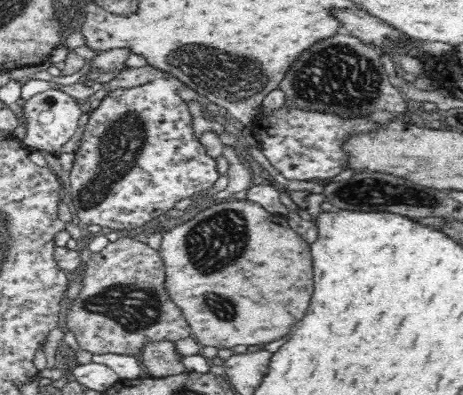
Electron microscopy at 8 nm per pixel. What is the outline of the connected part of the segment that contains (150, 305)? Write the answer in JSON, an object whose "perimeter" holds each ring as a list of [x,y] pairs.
{"perimeter":[[[119,236],[100,252],[91,254],[78,296],[62,317],[65,331],[73,333],[83,351],[93,355],[138,357],[147,340],[161,342],[192,336],[188,323],[165,289],[162,256],[146,242]]]}

